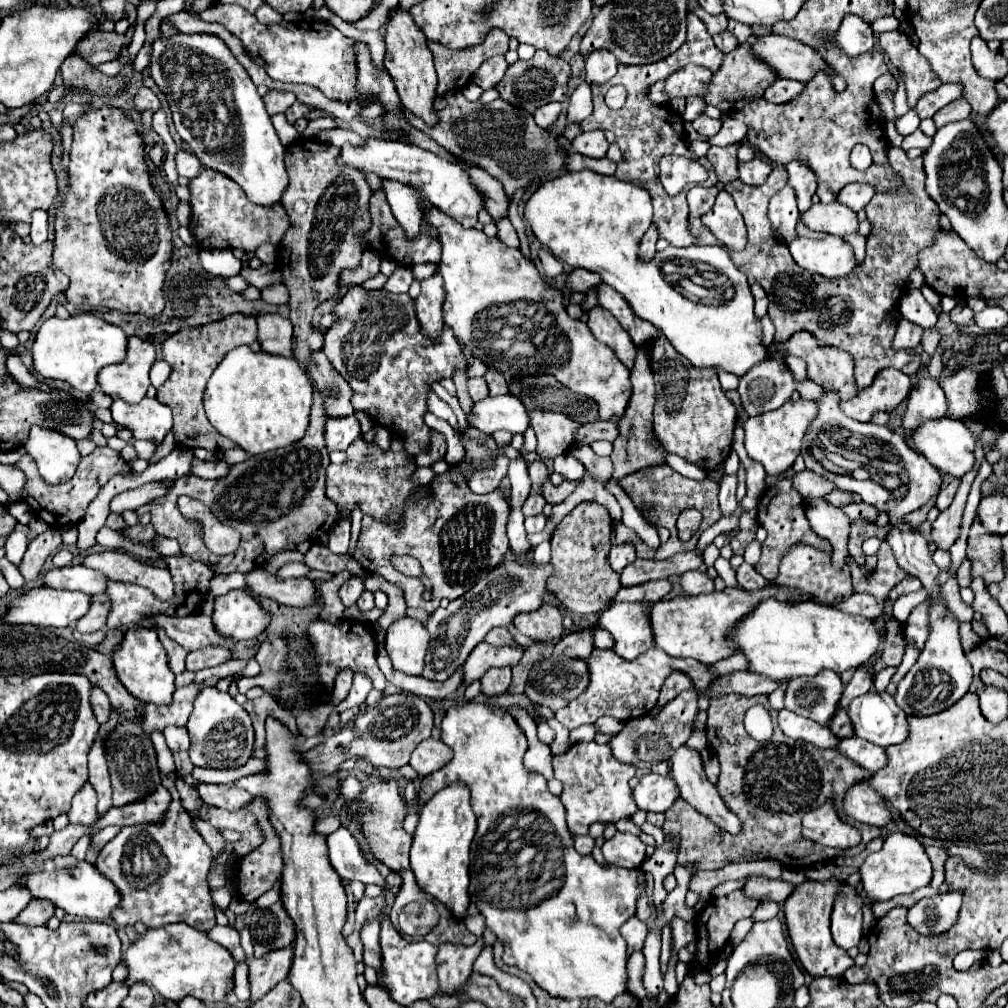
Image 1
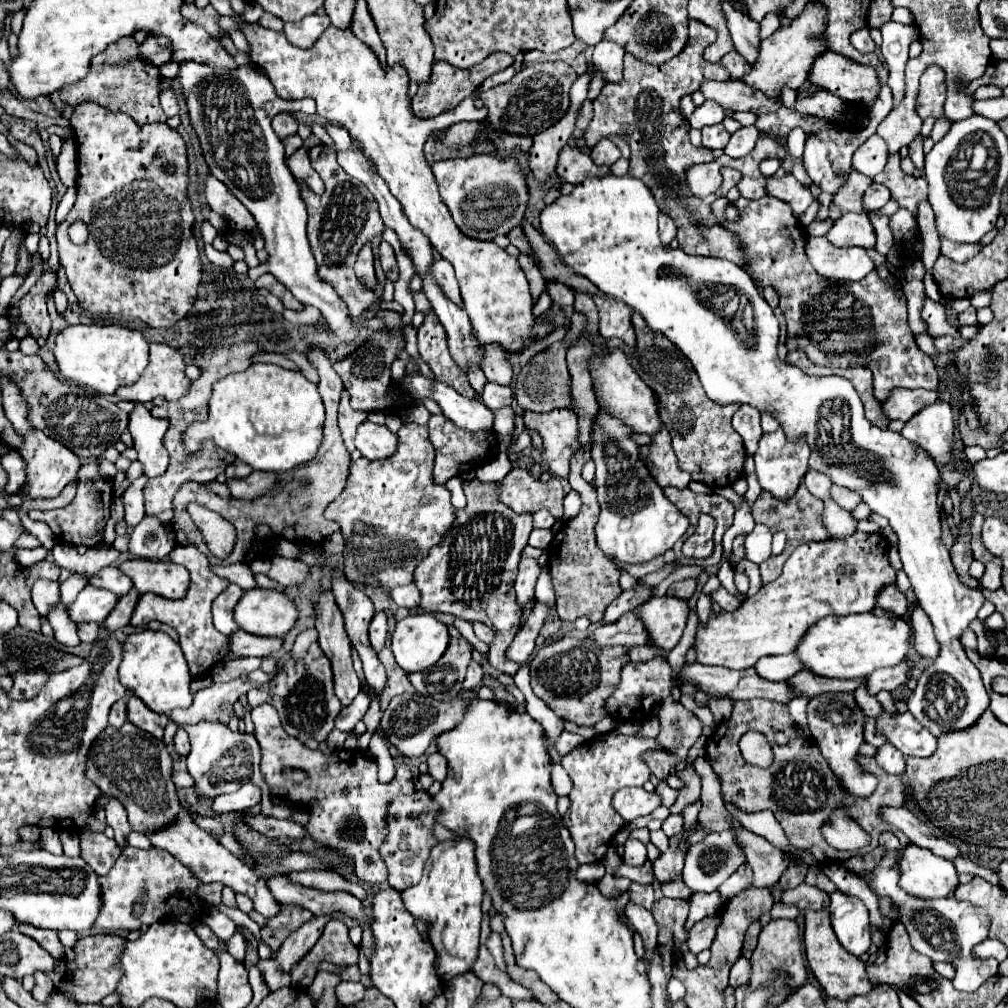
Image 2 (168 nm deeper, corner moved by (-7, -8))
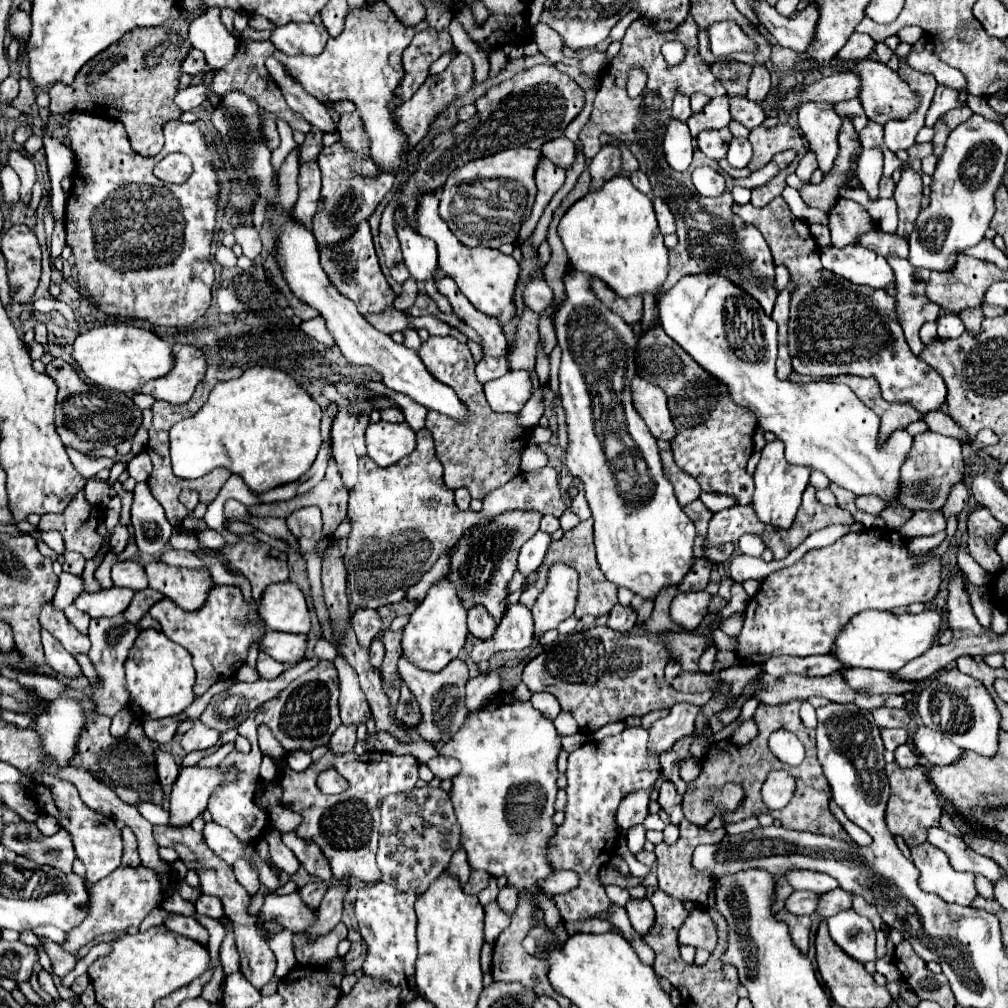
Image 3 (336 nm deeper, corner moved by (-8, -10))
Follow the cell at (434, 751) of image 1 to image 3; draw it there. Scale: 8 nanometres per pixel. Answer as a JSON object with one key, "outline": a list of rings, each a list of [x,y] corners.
{"outline":[[[434,756],[432,760],[428,760],[428,768],[432,770],[432,774],[440,780],[444,778],[454,778],[460,772],[460,762],[456,758],[444,758],[444,756]]]}

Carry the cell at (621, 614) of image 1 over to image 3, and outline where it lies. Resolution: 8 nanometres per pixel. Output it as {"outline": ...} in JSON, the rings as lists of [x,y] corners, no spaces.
{"outline":[[[680,592],[670,604],[670,618],[676,626],[692,632],[706,616],[706,606],[710,602],[708,592]]]}

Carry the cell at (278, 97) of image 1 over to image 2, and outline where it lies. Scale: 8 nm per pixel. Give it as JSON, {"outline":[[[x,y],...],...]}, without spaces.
{"outline":[[[281,112],[273,118],[273,130],[279,136],[279,140],[285,140],[287,136],[297,132],[297,120],[289,112]]]}

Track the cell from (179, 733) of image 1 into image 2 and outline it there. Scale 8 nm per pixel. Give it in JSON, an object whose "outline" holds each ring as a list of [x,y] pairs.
{"outline":[[[179,728],[179,730],[177,730],[175,740],[173,740],[173,746],[175,746],[175,750],[177,750],[179,754],[183,754],[183,756],[187,756],[187,754],[189,754],[191,742],[189,742],[189,736],[187,736],[187,732],[185,732],[183,728]]]}

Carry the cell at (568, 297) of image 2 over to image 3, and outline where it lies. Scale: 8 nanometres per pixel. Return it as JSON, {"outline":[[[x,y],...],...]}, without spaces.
{"outline":[[[534,276],[532,282],[528,284],[528,288],[524,290],[524,302],[530,310],[534,312],[544,312],[546,306],[550,306],[554,300],[554,294],[552,294],[552,288],[544,282],[544,278],[538,278]]]}

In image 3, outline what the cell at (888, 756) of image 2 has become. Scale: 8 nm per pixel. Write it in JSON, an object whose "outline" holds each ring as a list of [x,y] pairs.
{"outline":[[[910,742],[898,746],[896,752],[894,752],[894,756],[896,756],[896,764],[898,764],[900,768],[912,768],[912,766],[918,764],[918,754],[916,754],[916,750],[912,748]]]}

